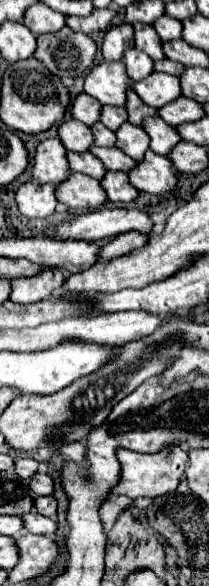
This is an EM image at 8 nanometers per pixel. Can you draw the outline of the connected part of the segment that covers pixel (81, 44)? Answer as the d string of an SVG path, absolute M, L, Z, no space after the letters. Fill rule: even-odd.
M69 27L37 37L35 57L61 79L73 79L87 73L93 67L95 53L95 41L85 33L73 33Z

